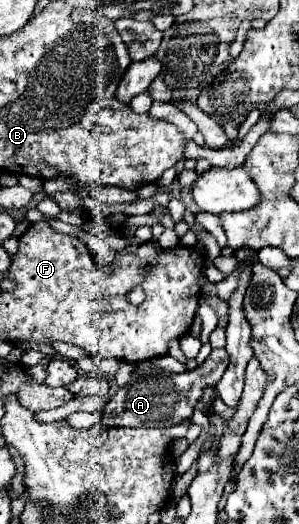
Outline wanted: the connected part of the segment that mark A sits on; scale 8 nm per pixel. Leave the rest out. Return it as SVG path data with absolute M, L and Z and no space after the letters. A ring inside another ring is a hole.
M213 349L203 365L177 375L153 369L151 361L137 363L137 373L131 375L131 381L121 387L117 395L105 405L101 423L107 427L161 427L161 423L181 423L181 419L189 419L193 415L203 389L207 385L215 385L227 365L229 355L225 349Z

